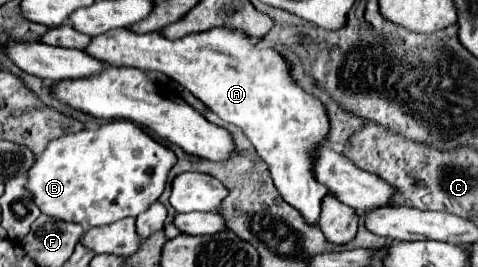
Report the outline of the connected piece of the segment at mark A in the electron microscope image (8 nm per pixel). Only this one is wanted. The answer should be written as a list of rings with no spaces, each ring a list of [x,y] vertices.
[[[110,29],[108,33],[96,35],[90,39],[90,43],[84,47],[84,53],[90,57],[116,67],[134,67],[140,71],[158,71],[168,75],[172,81],[186,87],[194,97],[198,97],[210,111],[214,111],[220,119],[238,125],[244,135],[252,141],[258,155],[268,163],[268,169],[272,173],[272,181],[280,193],[280,197],[300,211],[304,221],[308,225],[316,225],[320,217],[320,205],[324,195],[328,193],[324,185],[316,185],[316,179],[312,177],[312,149],[320,143],[324,143],[324,137],[328,133],[328,117],[324,111],[324,105],[316,101],[314,97],[306,95],[290,77],[286,61],[274,51],[274,47],[264,45],[260,41],[260,49],[250,43],[250,37],[244,37],[244,33],[232,33],[232,29],[210,29],[208,33],[192,33],[188,37],[170,41],[162,37],[160,33],[146,33],[136,35],[128,29]]]

